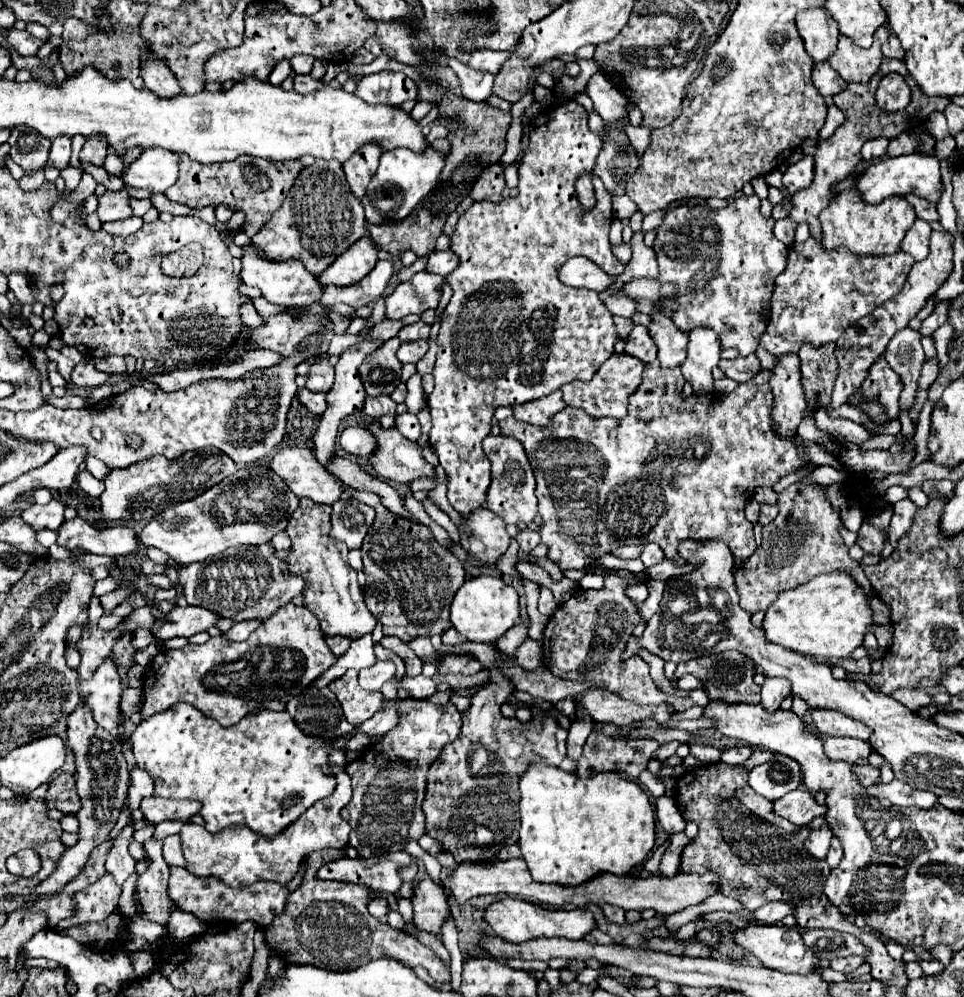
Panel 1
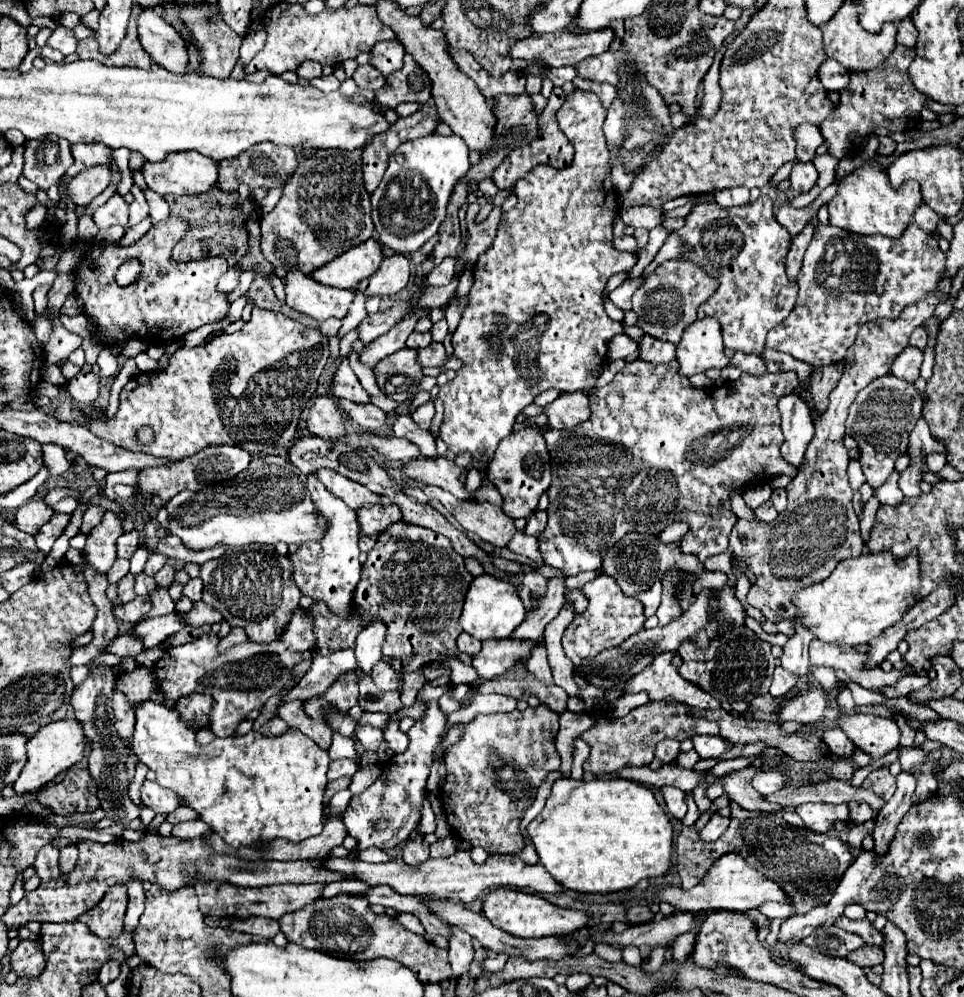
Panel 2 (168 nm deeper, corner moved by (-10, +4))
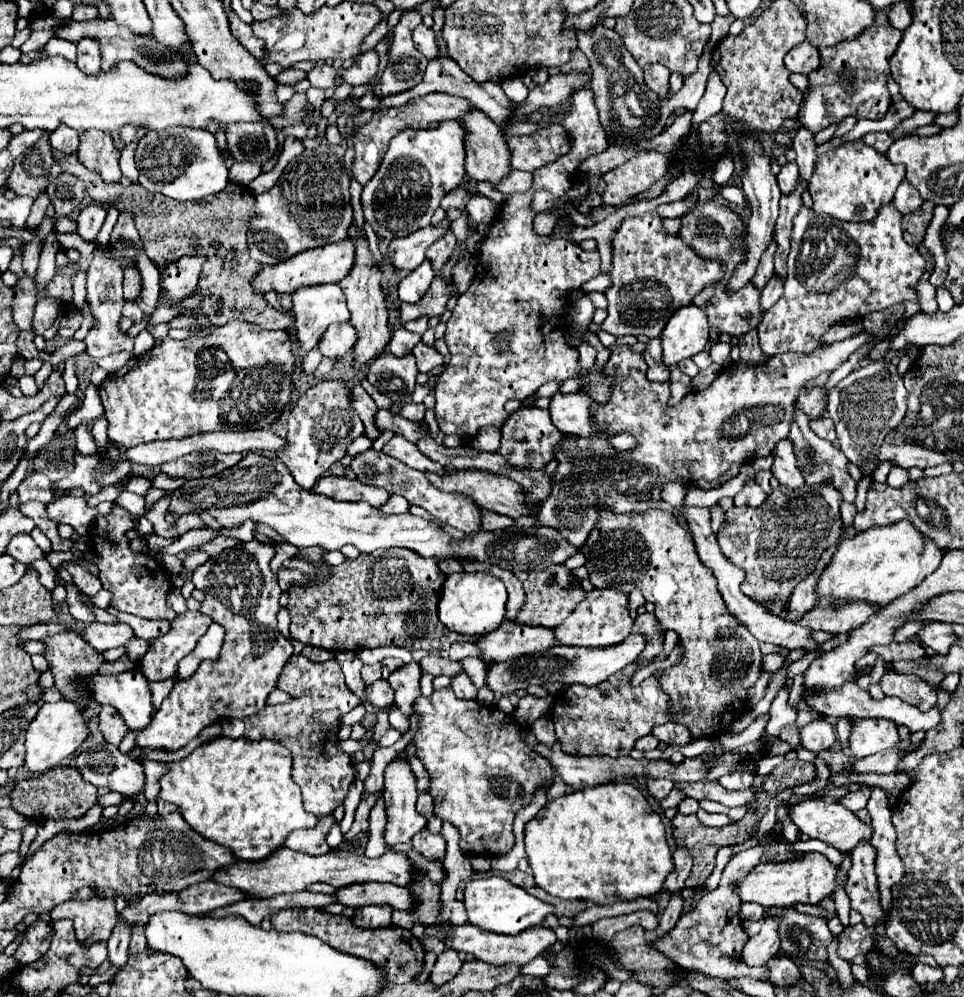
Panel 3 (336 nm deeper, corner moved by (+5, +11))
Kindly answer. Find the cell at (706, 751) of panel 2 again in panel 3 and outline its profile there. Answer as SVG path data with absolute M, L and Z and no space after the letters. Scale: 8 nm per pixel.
M667 722L661 726L655 726L653 736L657 736L657 740L665 742L665 744L675 744L675 746L685 746L691 742L691 734L687 730L687 726L677 724L677 722Z

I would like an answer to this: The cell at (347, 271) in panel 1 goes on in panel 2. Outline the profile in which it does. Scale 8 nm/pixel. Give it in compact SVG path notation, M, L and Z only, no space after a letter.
M368 239L368 243L360 243L360 247L352 247L348 255L340 255L340 259L334 259L332 263L326 263L320 267L320 271L312 273L312 277L318 283L350 289L362 279L368 279L368 275L376 273L376 267L380 267L384 259L382 245L378 239Z

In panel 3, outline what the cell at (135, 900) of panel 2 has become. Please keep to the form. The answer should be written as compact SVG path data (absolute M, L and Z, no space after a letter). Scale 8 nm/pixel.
M117 924L113 928L111 938L107 940L107 948L109 948L109 962L111 966L115 966L115 970L123 970L127 960L129 960L129 936L131 930L127 924Z

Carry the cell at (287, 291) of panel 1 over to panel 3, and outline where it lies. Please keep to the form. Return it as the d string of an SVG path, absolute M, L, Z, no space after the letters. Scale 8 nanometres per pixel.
M323 284L313 288L299 288L291 294L293 300L293 314L295 314L295 332L297 332L297 344L301 348L301 356L307 356L319 342L321 334L329 324L339 324L349 320L349 308L345 302L345 294L341 292L339 284Z

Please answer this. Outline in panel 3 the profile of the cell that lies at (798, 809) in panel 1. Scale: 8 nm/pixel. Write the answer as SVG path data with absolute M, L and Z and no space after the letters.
M823 798L823 800L803 800L793 806L791 820L795 826L803 832L809 834L815 840L825 842L827 846L833 846L839 852L851 852L859 842L869 842L873 828L869 824L863 824L853 812L849 812L845 806L841 806L835 800Z

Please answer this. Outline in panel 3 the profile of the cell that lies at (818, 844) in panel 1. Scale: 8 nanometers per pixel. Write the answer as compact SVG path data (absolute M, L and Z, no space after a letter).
M863 786L863 788L855 790L855 792L849 792L849 794L847 794L847 796L843 796L839 802L841 802L847 810L857 812L857 810L861 810L861 808L865 808L865 806L867 806L869 796L871 796L871 788Z

